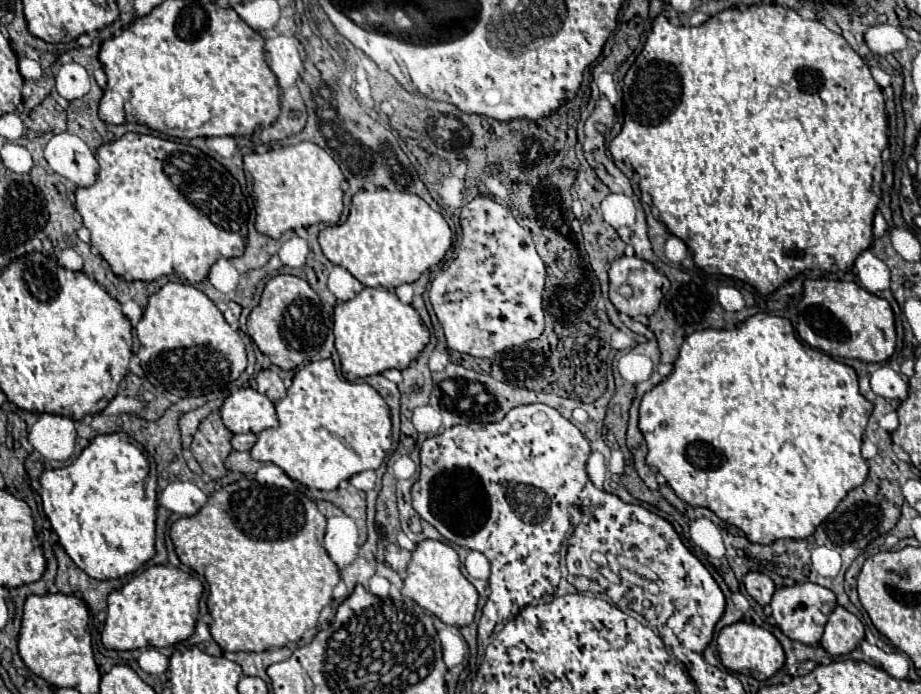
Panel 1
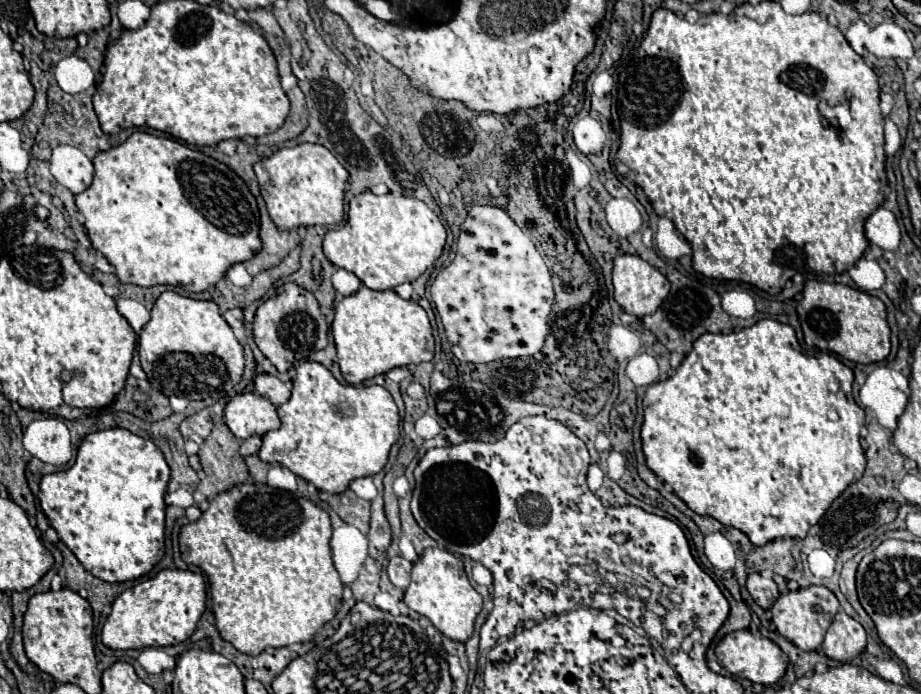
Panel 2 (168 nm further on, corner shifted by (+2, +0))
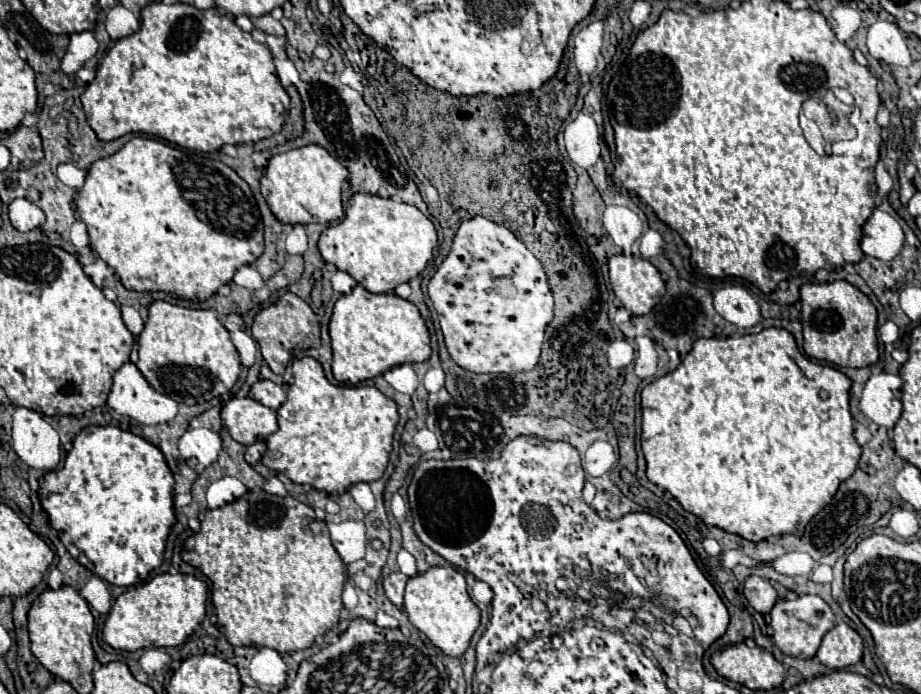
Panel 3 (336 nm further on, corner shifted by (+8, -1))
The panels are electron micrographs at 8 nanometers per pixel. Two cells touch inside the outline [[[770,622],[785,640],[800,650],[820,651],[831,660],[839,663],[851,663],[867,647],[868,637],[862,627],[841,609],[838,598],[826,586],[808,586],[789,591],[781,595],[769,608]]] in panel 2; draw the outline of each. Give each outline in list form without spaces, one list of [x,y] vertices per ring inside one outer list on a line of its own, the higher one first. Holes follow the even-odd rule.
[[[812,585],[805,588],[799,587],[797,590],[781,595],[769,608],[768,614],[770,622],[776,628],[775,631],[781,634],[785,640],[790,641],[800,650],[820,651],[828,627],[839,610],[841,610],[841,606],[834,592],[826,586]]]
[[[844,610],[835,614],[821,644],[821,652],[831,660],[839,663],[851,663],[867,647],[868,637],[862,627],[848,616]]]

